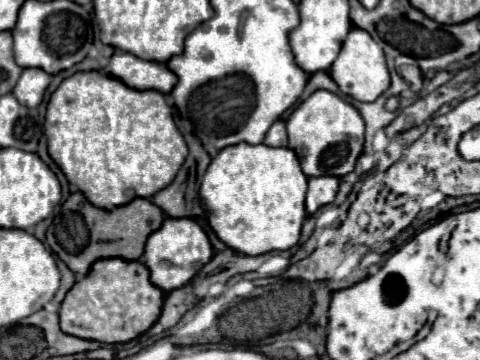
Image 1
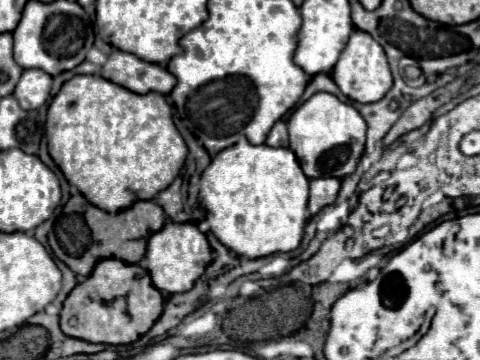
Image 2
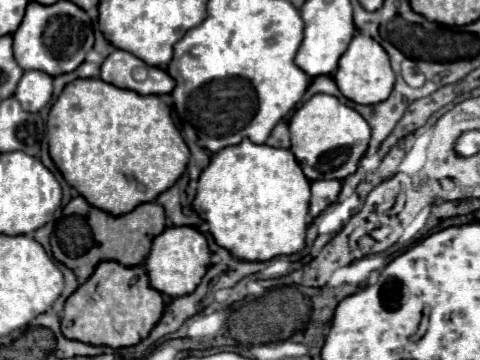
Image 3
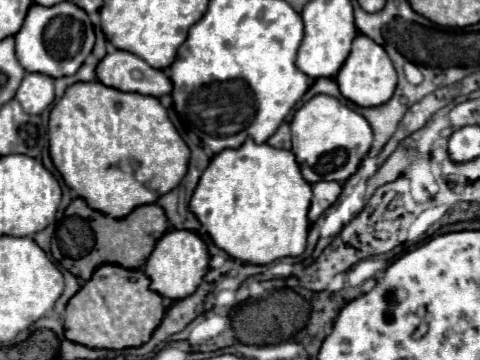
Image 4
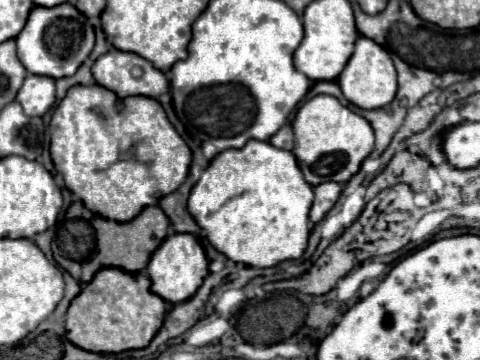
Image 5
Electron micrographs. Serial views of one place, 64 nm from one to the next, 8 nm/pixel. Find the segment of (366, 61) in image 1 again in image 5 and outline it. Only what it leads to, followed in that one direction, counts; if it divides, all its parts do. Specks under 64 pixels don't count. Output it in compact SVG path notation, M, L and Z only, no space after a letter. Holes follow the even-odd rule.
M360 36L354 44L354 54L350 56L342 74L338 76L338 84L342 88L344 98L348 102L352 102L354 106L364 108L364 110L382 108L382 106L390 104L396 94L396 68L392 64L388 52L384 52L384 48L380 48L374 40Z

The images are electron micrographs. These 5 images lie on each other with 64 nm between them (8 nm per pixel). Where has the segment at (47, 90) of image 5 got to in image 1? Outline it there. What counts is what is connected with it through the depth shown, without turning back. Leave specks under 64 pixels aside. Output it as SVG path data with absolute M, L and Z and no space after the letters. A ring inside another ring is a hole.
M24 68L12 94L26 108L34 108L42 102L42 96L48 84L50 84L50 74L46 74L42 68Z

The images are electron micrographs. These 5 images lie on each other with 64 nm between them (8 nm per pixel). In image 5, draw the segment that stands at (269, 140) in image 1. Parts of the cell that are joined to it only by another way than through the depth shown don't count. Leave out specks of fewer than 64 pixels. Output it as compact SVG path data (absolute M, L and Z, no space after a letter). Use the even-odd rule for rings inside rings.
M284 124L284 126L270 138L270 144L276 146L276 148L282 148L282 150L292 150L292 128L290 128L290 124Z

